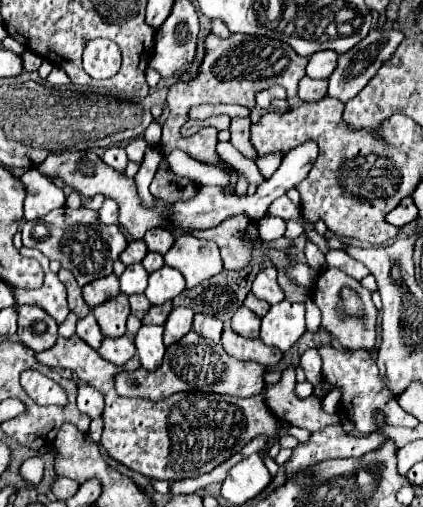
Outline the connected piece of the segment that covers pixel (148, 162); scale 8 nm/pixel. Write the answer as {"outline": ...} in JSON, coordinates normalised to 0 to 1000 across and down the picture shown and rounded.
{"outline":[[[348,286],[348,298],[338,306],[338,318],[333,318],[333,329],[319,345],[324,353],[324,373],[329,373],[329,389],[345,408],[376,408],[381,400],[352,385],[352,353],[362,353],[371,329],[376,329],[376,314],[381,314],[381,298],[371,294],[371,286]]]}

